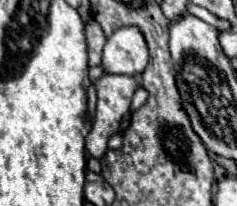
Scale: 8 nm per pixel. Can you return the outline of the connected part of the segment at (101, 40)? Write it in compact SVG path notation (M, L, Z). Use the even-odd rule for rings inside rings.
M90 19L88 25L86 25L86 41L88 41L88 65L94 67L94 65L100 65L100 59L102 59L102 47L106 43L106 37L104 33L100 31L100 25Z

